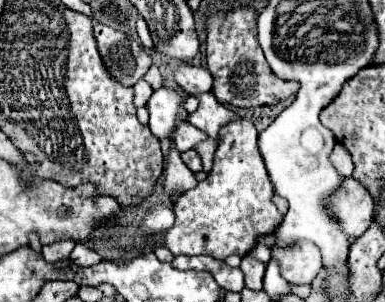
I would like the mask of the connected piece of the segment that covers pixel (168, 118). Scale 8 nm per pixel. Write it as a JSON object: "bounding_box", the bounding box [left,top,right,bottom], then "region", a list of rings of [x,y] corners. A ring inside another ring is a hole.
{"bounding_box":[147,87,183,141],"region":[[[161,87],[147,101],[147,109],[149,109],[149,117],[151,117],[149,129],[159,141],[169,139],[171,133],[175,131],[177,113],[179,113],[181,105],[183,105],[181,93],[175,89],[169,89],[169,87]]]}

